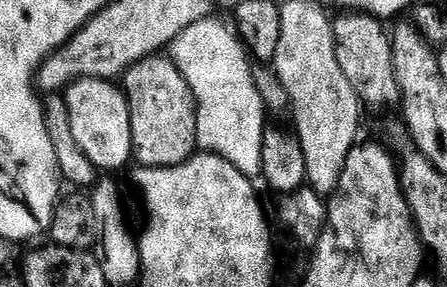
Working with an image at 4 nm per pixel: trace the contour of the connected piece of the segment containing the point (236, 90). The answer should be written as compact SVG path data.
M216 18L194 22L194 26L186 26L186 30L174 38L170 59L186 80L186 86L190 86L196 103L197 145L205 153L233 164L243 176L259 177L266 127L264 100L252 81L249 61L235 31L229 25L227 28L219 24Z

